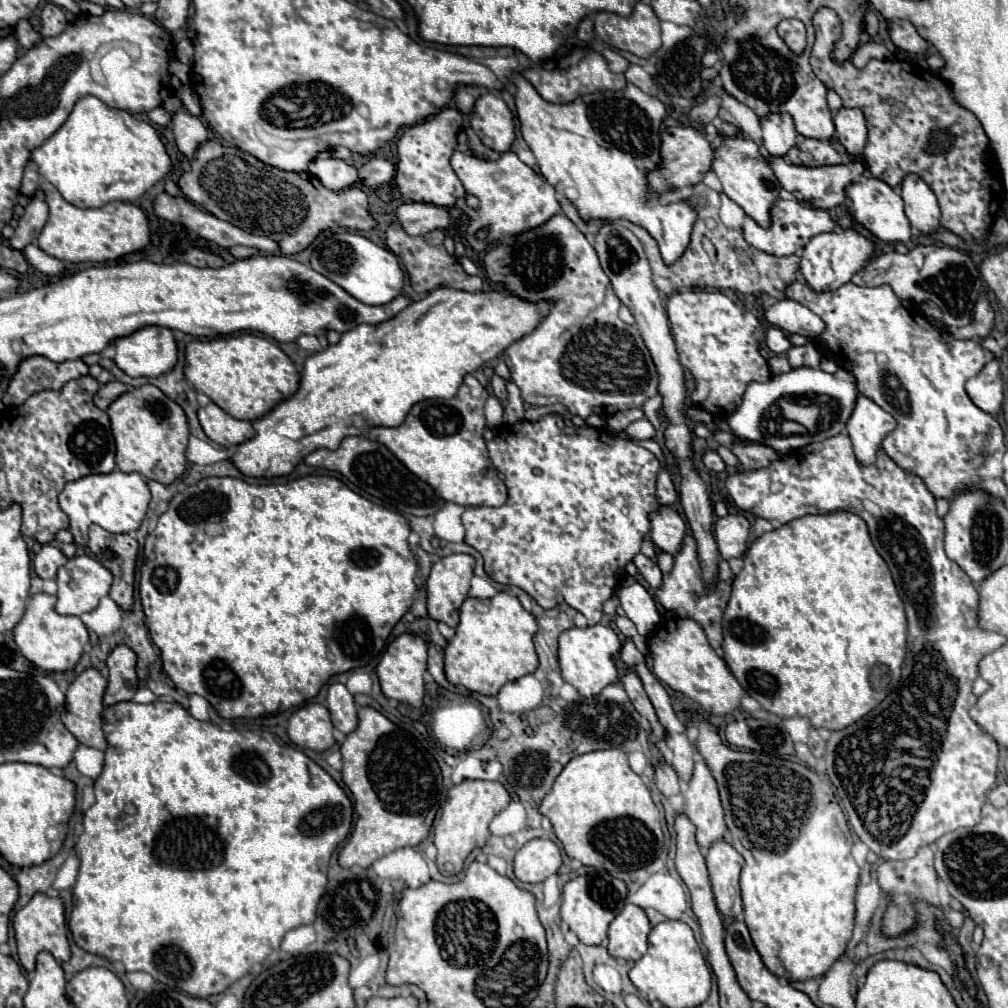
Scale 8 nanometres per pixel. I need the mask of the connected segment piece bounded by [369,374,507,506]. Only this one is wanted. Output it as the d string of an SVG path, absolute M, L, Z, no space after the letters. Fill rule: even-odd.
M469 374L455 398L423 400L411 408L401 426L371 428L369 440L385 444L413 474L433 486L447 502L461 506L503 506L507 502L507 488L503 480L499 484L499 478L485 474L485 468L493 468L481 436L481 428L485 428L483 406L487 398L487 390Z

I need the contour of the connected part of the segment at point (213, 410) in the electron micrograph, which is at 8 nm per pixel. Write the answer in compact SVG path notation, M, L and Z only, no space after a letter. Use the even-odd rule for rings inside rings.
M209 402L205 408L199 408L199 422L201 422L205 434L209 436L209 440L213 440L215 444L221 444L225 448L239 446L245 440L255 436L251 422L229 416L213 402Z

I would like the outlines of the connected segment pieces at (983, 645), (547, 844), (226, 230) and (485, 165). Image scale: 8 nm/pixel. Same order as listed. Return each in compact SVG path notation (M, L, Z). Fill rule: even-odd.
M839 434L839 436L833 436L833 438L827 438L823 442L813 442L809 444L807 448L803 448L801 452L797 454L791 454L787 460L785 458L779 458L777 462L771 462L767 468L761 468L761 470L749 470L749 472L735 472L733 476L727 478L725 482L725 488L731 496L731 500L745 512L751 512L759 518L765 518L765 520L777 520L781 524L787 524L795 518L801 518L801 516L807 516L807 514L825 514L825 512L835 512L835 510L849 510L853 514L859 514L869 530L871 530L871 540L877 548L877 552L883 556L883 560L889 564L889 570L895 578L895 584L897 584L897 590L899 590L899 596L905 604L905 612L907 612L907 622L909 622L909 656L913 660L907 660L905 662L905 668L909 670L903 670L903 676L901 676L901 682L899 682L899 688L895 690L897 694L895 696L887 696L875 710L871 710L867 716L863 716L859 722L839 730L839 732L831 732L831 738L829 738L829 748L825 750L825 762L827 762L827 776L829 780L835 784L837 788L837 794L839 798L843 800L843 806L847 810L847 816L849 816L849 824L851 828L855 830L855 834L859 836L861 842L865 842L879 858L883 860L907 860L907 858L913 858L917 854L919 848L923 846L929 846L933 844L937 838L941 838L943 834L949 834L957 828L967 828L967 826L975 826L979 820L981 820L981 808L983 804L987 802L987 792L995 786L995 778L997 778L997 760L999 760L999 746L985 734L981 732L981 728L971 720L969 716L969 708L977 702L977 696L973 694L971 686L973 686L973 680L979 676L979 670L977 670L977 664L981 662L981 658L985 658L985 654L991 654L995 652L997 648L1001 648L1005 644L1005 638L997 632L987 632L987 630L981 630L979 624L977 624L977 612L979 612L979 594L973 586L973 582L967 578L967 574L953 562L947 558L945 550L943 550L943 534L945 534L945 524L943 520L937 516L935 512L935 498L933 494L925 488L923 480L919 476L913 476L909 472L903 472L883 450L879 452L879 458L875 464L871 466L859 466L857 460L855 460L855 454L853 454L853 448L851 448L851 440L847 434ZM863 500L869 500L869 502L875 502L881 510L881 516L873 516L869 514L865 508L863 508Z
M549 838L529 840L515 856L515 876L523 882L543 882L561 868L561 850Z
M161 192L161 194L157 196L157 200L155 200L155 214L157 214L159 218L163 218L163 220L169 220L169 222L173 222L173 224L183 224L183 226L195 230L201 238L205 238L205 240L209 240L209 242L221 246L221 248L231 248L231 246L241 244L241 246L257 248L257 250L261 250L261 252L279 254L279 244L273 242L271 238L267 238L267 236L253 236L253 234L247 234L247 232L243 232L241 228L237 228L237 226L233 226L233 224L229 224L229 222L223 222L223 220L215 218L213 214L209 214L209 212L197 208L195 204L191 204L191 202L185 200L185 198L171 198L169 194Z
M455 152L451 158L451 166L459 180L463 182L463 188L469 196L479 198L479 208L469 208L465 204L465 198L457 200L457 208L463 210L469 216L469 226L467 226L467 240L473 246L473 250L485 250L493 244L493 240L503 240L505 236L513 236L531 228L537 228L545 224L551 216L561 212L561 206L555 198L555 190L551 184L545 182L543 176L537 176L531 168L519 166L519 162L513 162L505 172L507 178L499 182L495 180L495 162L489 160L477 160L473 156L465 156L461 152ZM487 230L485 240L477 240L477 232Z

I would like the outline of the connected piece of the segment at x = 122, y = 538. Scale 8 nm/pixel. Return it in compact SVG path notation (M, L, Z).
M93 524L89 530L89 550L113 574L109 596L123 612L129 612L133 608L137 540L129 534L111 534Z

